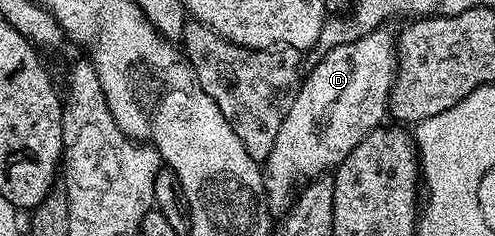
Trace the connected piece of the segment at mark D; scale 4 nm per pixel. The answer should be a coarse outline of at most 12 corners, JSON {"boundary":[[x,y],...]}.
{"boundary":[[382,26],[308,69],[263,161],[270,209],[382,127],[397,44]]}

